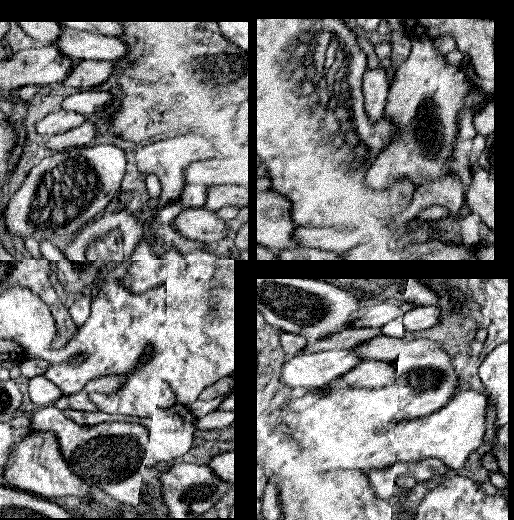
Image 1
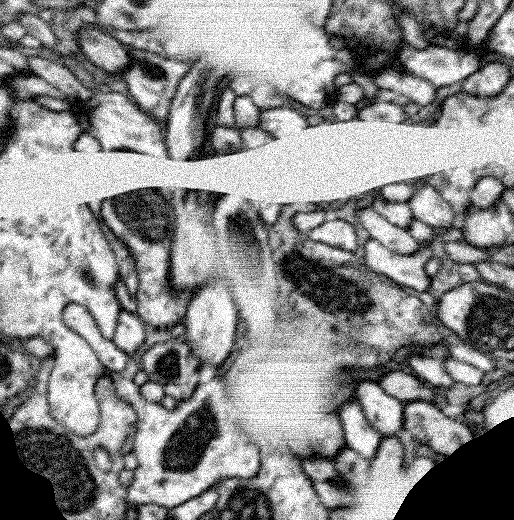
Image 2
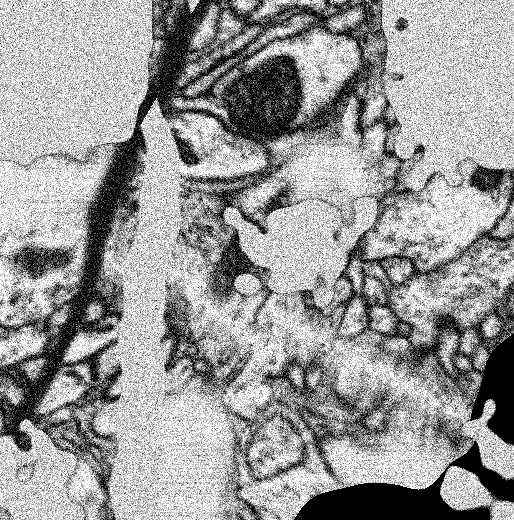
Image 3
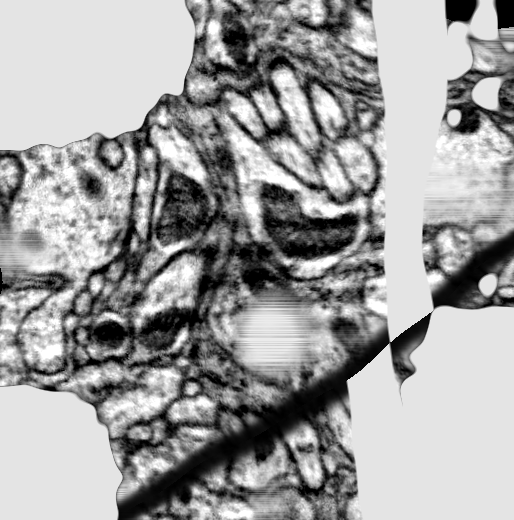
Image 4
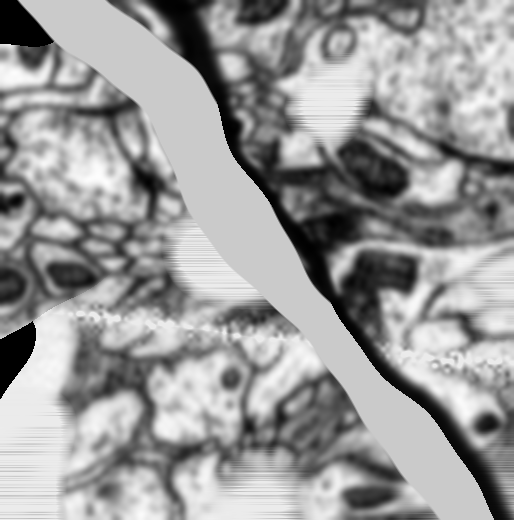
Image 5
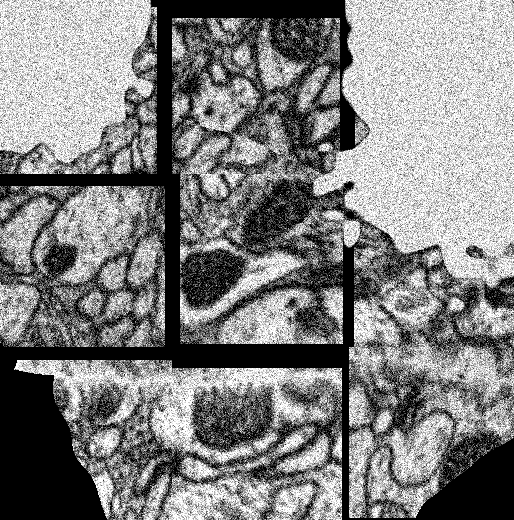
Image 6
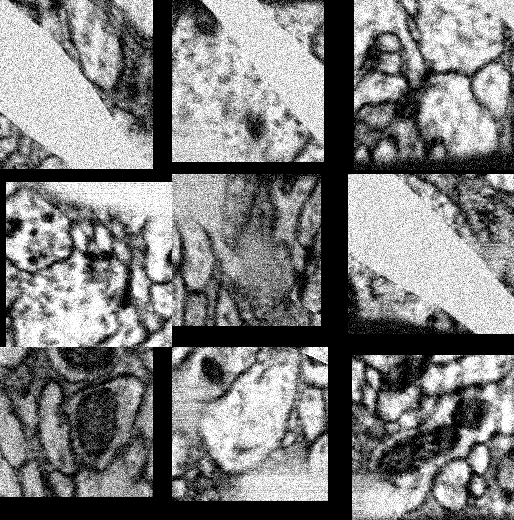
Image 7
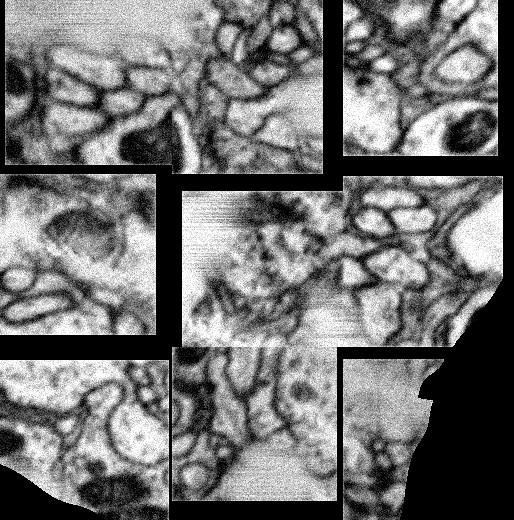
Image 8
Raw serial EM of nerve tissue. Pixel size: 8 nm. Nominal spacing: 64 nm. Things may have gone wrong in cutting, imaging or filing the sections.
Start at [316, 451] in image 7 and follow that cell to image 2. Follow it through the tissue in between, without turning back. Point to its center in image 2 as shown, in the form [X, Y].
[242, 84]

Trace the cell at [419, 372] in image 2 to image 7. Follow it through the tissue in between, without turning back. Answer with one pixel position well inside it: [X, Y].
[33, 489]

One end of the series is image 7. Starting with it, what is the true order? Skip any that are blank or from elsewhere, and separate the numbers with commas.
7, 5, 4, 8, 3, 6, 1, 2

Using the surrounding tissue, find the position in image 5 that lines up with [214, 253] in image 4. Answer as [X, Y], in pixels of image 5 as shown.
[323, 199]

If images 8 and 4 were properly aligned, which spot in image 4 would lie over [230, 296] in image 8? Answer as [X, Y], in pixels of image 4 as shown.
[209, 332]

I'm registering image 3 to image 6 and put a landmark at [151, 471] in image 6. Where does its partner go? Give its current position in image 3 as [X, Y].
[360, 6]

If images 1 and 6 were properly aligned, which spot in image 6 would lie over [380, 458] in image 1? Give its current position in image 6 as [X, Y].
[68, 217]

